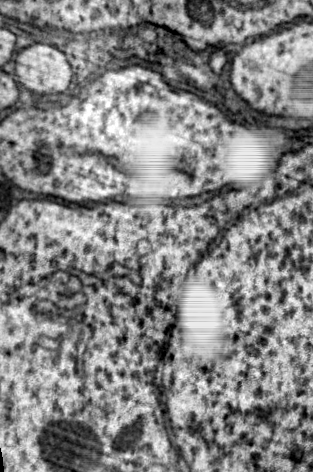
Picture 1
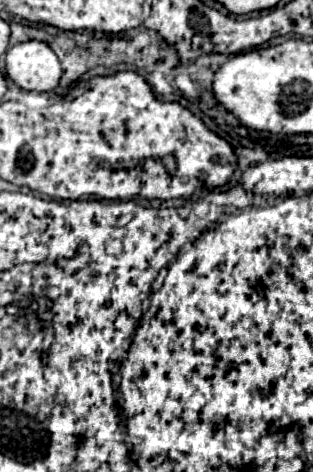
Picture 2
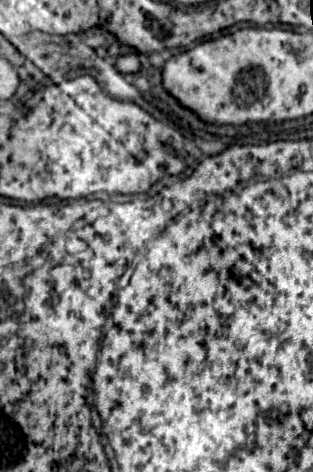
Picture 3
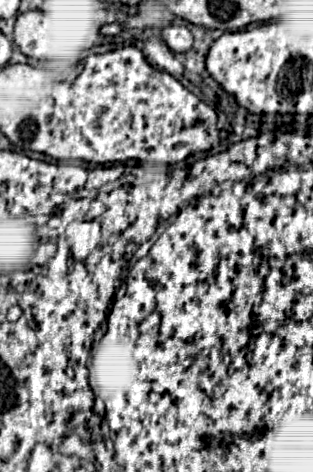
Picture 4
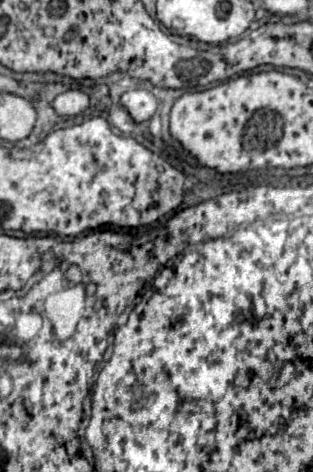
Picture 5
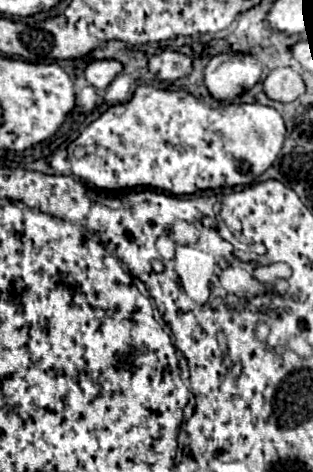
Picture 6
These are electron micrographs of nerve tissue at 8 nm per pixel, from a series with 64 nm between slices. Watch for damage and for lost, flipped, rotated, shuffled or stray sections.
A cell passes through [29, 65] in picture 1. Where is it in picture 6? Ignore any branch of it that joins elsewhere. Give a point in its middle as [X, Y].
[227, 76]

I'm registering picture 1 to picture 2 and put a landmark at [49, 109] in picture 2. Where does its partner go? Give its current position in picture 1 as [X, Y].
[63, 114]

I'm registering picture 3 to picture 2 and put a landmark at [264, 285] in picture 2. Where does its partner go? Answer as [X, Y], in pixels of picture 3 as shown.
[234, 274]

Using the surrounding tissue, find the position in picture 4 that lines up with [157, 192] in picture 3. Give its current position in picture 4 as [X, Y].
[191, 168]

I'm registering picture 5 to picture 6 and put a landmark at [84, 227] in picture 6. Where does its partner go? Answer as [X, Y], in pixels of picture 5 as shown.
[170, 258]

